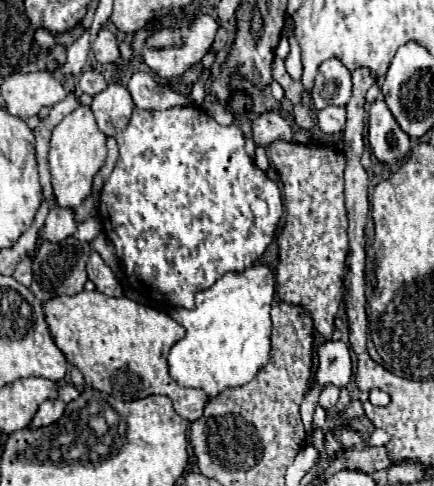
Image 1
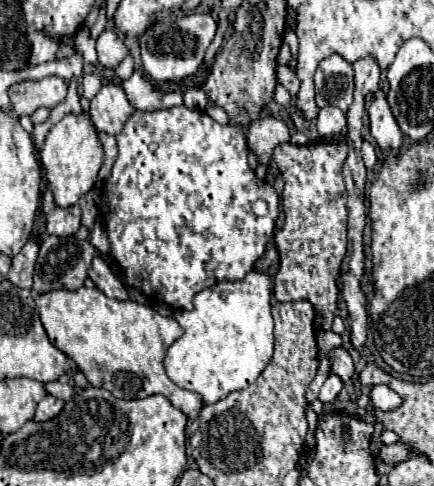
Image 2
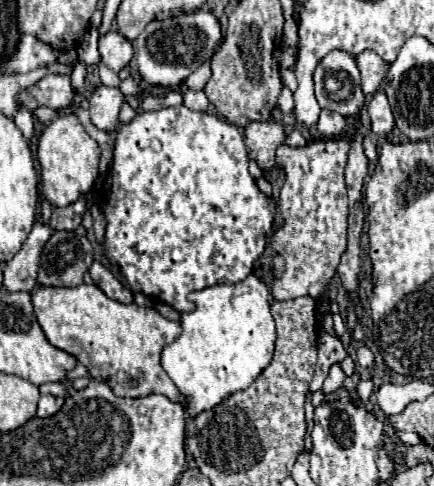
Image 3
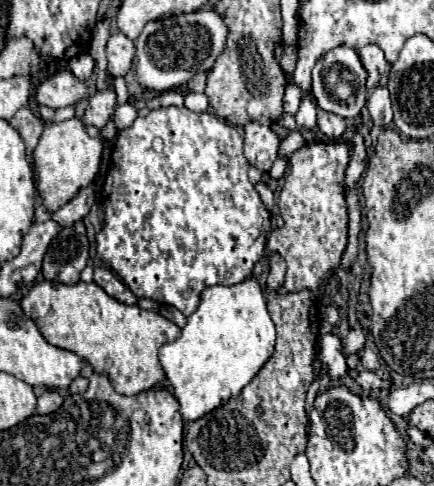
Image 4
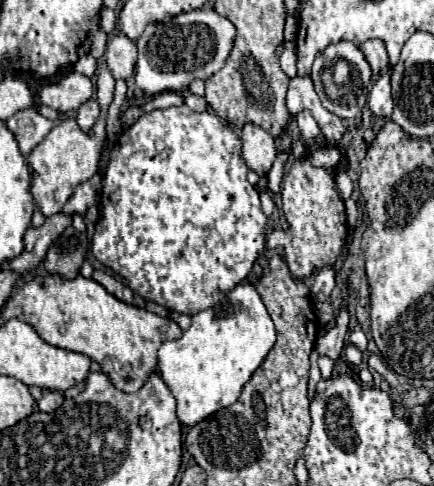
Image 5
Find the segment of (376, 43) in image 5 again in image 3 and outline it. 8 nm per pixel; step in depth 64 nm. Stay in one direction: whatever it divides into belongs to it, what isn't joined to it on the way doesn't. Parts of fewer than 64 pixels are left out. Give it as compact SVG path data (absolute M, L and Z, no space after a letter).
M366 50L366 52L358 54L356 56L356 64L360 68L360 88L362 88L362 92L364 94L374 94L378 90L382 78L386 76L388 66L372 50Z

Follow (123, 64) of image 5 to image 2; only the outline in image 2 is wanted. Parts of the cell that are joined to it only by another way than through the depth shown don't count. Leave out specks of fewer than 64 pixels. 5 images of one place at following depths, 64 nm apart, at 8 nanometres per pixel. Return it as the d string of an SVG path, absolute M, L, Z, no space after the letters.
M104 30L96 40L96 52L98 52L98 62L102 66L116 68L128 54L128 48L124 46L124 42L118 38L116 32Z

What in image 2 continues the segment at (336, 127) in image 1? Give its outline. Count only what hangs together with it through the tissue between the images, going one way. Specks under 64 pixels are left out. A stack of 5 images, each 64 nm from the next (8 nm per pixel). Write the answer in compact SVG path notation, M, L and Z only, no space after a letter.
M321 108L315 121L320 134L334 136L340 134L346 126L346 114L340 108Z

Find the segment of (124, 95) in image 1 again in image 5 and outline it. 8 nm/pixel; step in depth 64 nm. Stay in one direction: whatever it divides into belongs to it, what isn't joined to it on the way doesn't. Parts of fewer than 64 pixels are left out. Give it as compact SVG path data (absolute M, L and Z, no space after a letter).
M92 98L92 100L88 100L86 104L80 106L78 116L76 116L76 122L80 124L80 128L84 132L88 132L94 126L94 122L98 120L98 116L100 116L100 104L98 104L96 98Z

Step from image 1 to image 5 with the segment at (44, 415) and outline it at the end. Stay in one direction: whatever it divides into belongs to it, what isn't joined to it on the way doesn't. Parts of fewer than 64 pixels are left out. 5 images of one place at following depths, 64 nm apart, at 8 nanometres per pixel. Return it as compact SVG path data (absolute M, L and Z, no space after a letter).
M44 390L42 398L40 398L36 404L38 404L38 410L40 410L40 412L54 412L62 402L64 402L62 392L50 392L50 390Z

